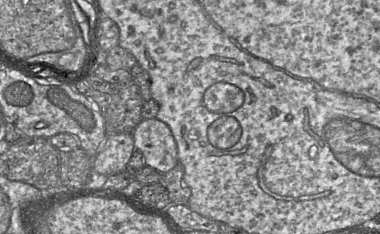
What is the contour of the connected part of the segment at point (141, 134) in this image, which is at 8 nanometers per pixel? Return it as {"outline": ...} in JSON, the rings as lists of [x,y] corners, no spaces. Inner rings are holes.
{"outline":[[[158,118],[143,119],[132,132],[135,143],[135,151],[140,151],[144,156],[146,166],[156,169],[161,174],[165,174],[179,164],[177,144],[169,126]]]}

